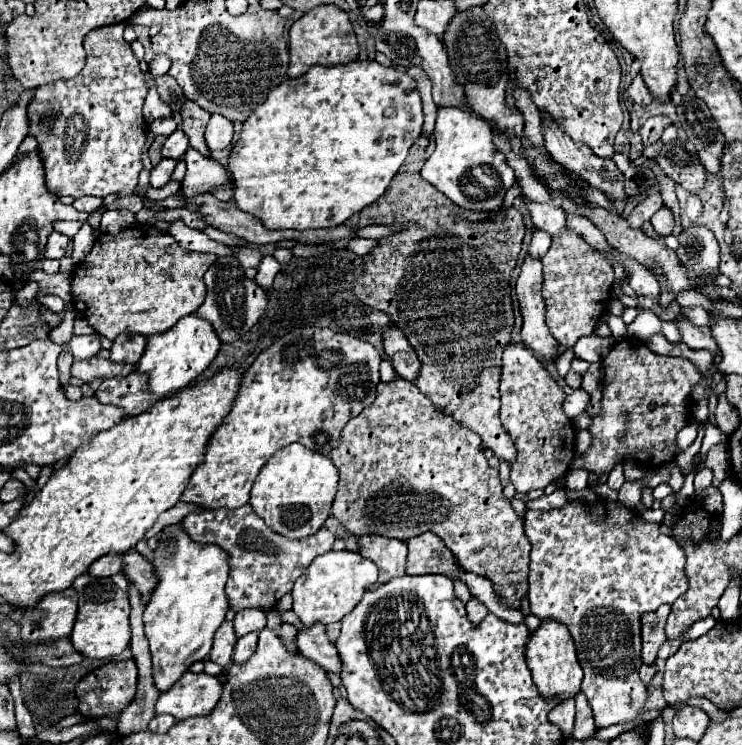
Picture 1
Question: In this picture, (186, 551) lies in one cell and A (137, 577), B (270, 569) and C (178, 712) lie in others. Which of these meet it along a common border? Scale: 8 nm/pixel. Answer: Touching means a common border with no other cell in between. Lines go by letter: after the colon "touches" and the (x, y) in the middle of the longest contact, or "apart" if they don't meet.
A: touches (155, 576)
B: touches (216, 546)
C: touches (175, 682)

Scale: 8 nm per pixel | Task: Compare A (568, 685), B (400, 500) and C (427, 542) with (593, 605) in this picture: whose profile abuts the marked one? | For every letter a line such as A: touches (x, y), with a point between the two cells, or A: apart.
A: touches (574, 647)
B: touches (529, 555)
C: apart

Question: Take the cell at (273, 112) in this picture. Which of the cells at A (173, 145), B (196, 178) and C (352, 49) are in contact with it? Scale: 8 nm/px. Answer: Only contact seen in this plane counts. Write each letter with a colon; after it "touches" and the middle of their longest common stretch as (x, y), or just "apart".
A: apart
B: touches (229, 176)
C: touches (322, 66)

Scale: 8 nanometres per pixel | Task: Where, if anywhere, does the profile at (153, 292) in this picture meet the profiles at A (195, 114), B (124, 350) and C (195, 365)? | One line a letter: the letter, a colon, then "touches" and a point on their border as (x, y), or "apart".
A: apart
B: touches (131, 332)
C: touches (171, 326)

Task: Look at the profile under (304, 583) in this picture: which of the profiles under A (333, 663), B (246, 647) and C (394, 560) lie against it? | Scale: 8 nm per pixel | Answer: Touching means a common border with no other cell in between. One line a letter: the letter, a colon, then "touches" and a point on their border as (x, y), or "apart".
A: touches (314, 624)
B: apart
C: touches (372, 562)

